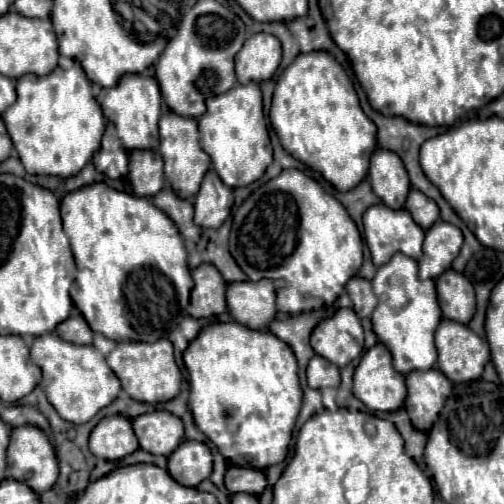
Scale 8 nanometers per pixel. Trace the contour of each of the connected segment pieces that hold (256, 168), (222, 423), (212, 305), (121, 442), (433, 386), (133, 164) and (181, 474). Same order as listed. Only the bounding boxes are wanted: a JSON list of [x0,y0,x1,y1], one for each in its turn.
[[198,82,272,188],[184,322,302,470],[186,264,226,318],[90,414,138,460],[404,368,452,432],[128,150,164,198],[168,440,212,486]]

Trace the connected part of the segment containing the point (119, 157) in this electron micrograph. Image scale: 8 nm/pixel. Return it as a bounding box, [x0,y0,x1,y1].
[94,122,126,178]

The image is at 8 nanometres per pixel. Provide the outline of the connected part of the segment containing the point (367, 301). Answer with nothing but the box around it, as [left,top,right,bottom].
[346,276,378,318]

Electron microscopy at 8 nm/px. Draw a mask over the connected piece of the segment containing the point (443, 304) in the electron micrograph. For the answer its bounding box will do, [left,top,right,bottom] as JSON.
[436,270,476,324]

